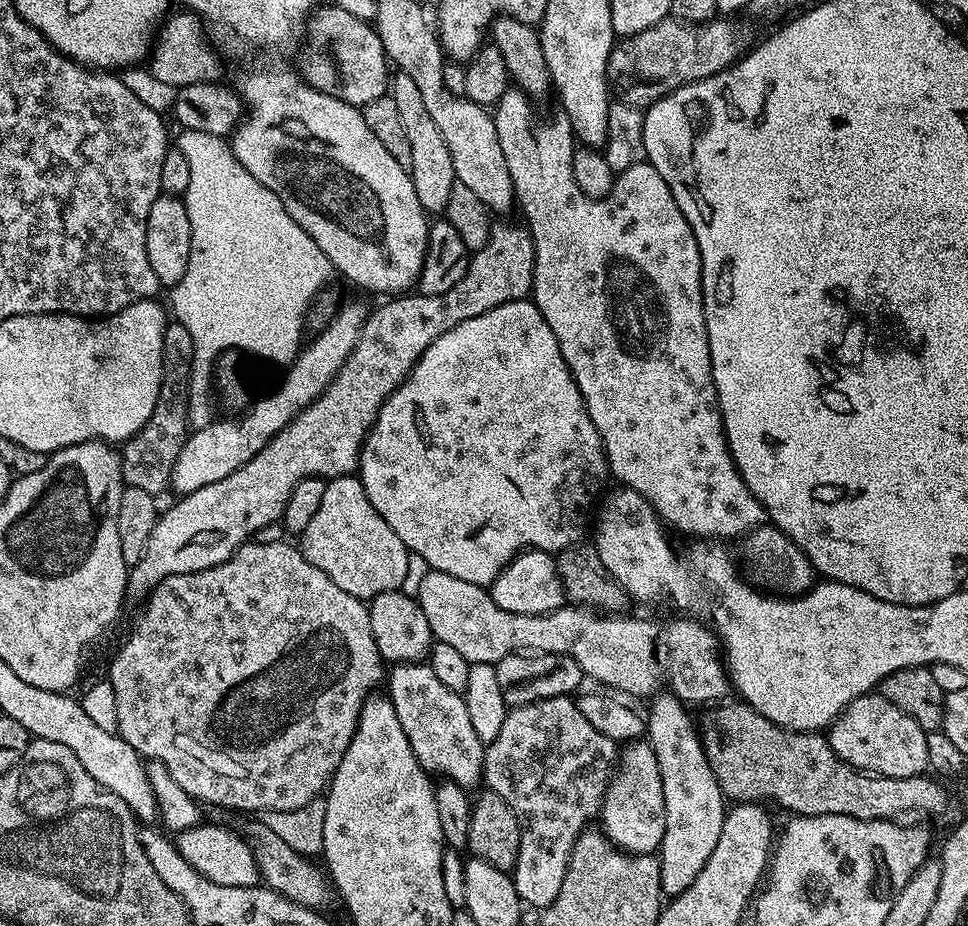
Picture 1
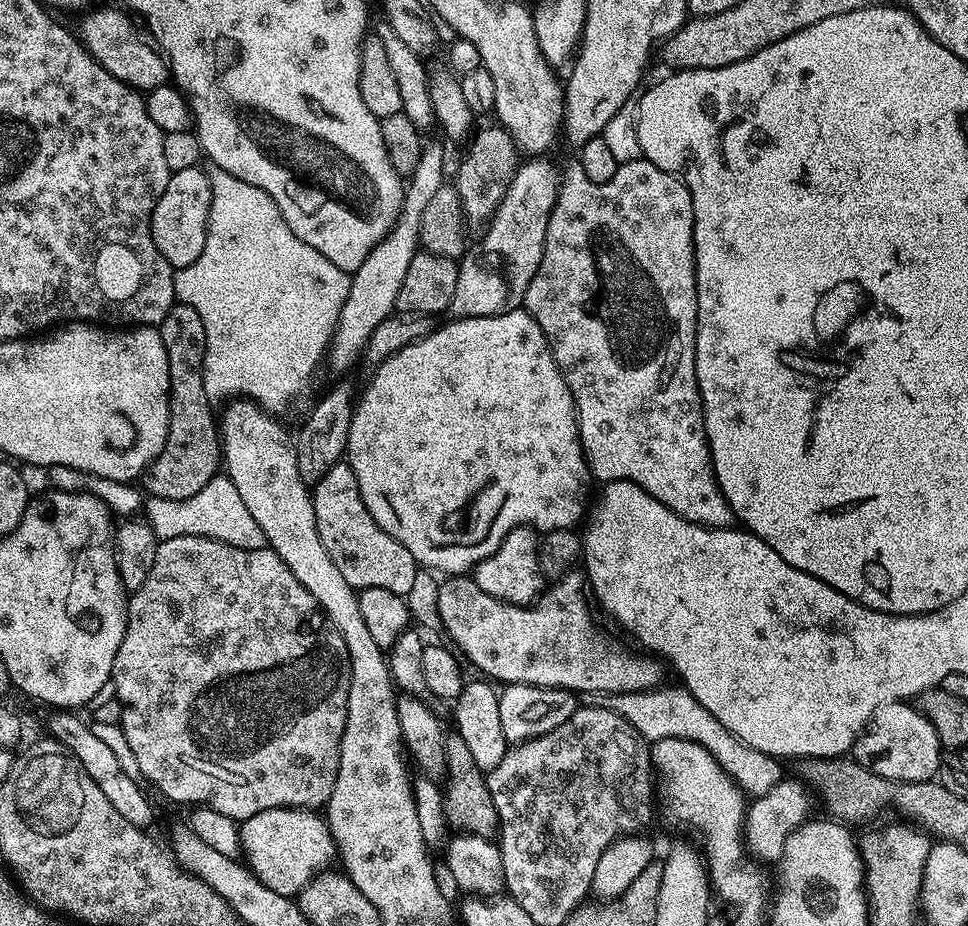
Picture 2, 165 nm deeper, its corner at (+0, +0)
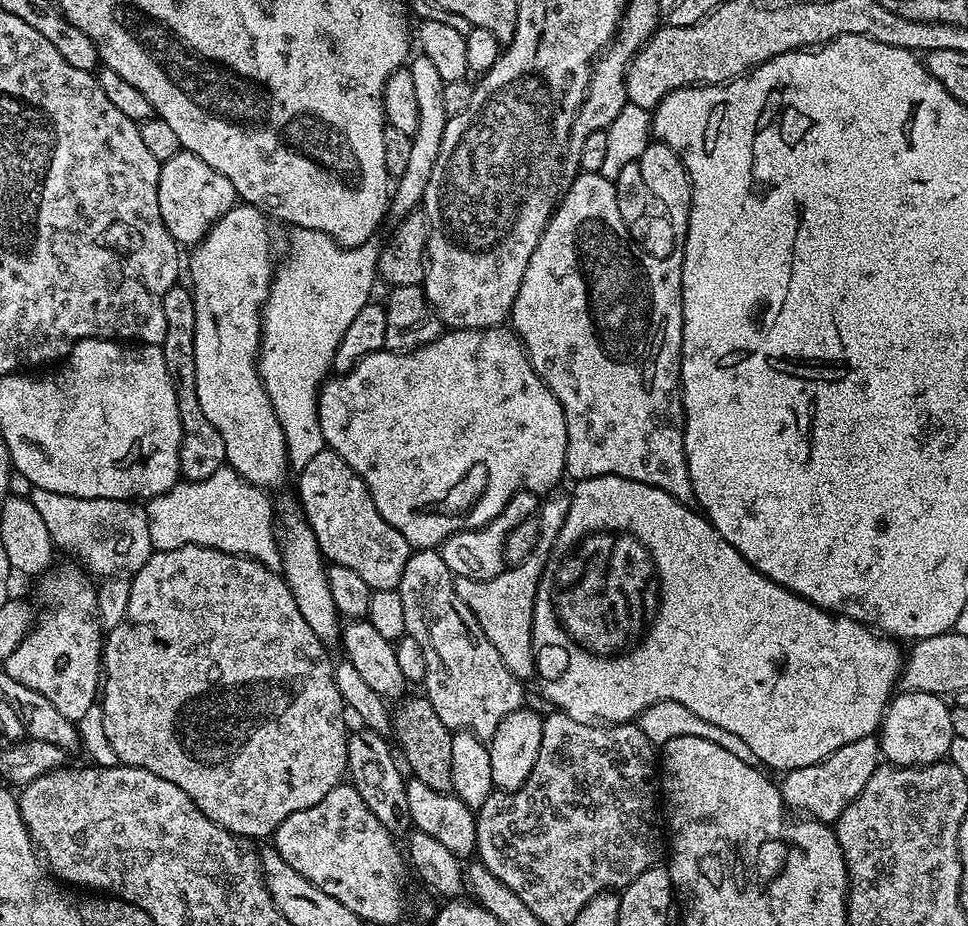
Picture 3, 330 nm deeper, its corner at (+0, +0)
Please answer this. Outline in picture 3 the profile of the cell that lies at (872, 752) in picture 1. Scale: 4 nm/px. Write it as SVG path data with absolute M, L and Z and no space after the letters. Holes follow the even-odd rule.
M903 692L893 695L880 721L878 739L880 755L887 763L898 764L901 768L915 768L922 764L937 764L947 757L952 741L952 708L944 705L939 695L924 692Z

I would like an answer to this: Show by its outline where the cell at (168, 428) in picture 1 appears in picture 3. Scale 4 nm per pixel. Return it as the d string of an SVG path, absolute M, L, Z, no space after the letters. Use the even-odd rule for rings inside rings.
M183 283L173 284L170 290L166 290L166 298L162 302L162 314L166 314L166 338L162 345L164 357L166 358L166 370L170 370L172 385L176 389L179 398L180 425L184 436L180 440L180 475L185 481L208 480L210 474L217 472L219 468L225 467L226 446L222 446L222 434L210 426L210 418L202 410L198 402L198 390L196 389L196 367L194 366L194 298L191 287L182 286Z

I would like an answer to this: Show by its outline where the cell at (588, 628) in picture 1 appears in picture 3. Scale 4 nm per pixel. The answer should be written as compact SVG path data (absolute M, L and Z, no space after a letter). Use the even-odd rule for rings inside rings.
M553 490L543 497L538 509L538 542L536 549L521 564L505 567L494 578L471 580L457 576L454 579L454 590L458 590L458 598L470 606L474 618L478 618L478 626L486 630L486 638L494 645L494 650L502 654L502 662L506 662L506 670L514 674L522 682L528 682L536 676L536 661L532 654L532 611L536 601L536 584L548 564L548 554L556 543L556 535L562 530L562 522L566 522L566 514L570 510L571 495L564 490Z

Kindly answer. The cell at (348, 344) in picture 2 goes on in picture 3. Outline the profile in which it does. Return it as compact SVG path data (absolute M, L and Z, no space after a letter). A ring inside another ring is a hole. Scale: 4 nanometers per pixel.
M416 54L411 57L407 69L418 97L418 130L412 135L406 171L398 177L390 192L390 212L393 217L396 215L396 218L406 217L421 207L426 194L426 182L430 182L430 174L434 174L434 162L438 162L438 150L442 150L442 138L449 117L442 98L445 82L442 74L438 74L434 62L430 62L430 58L422 54Z

